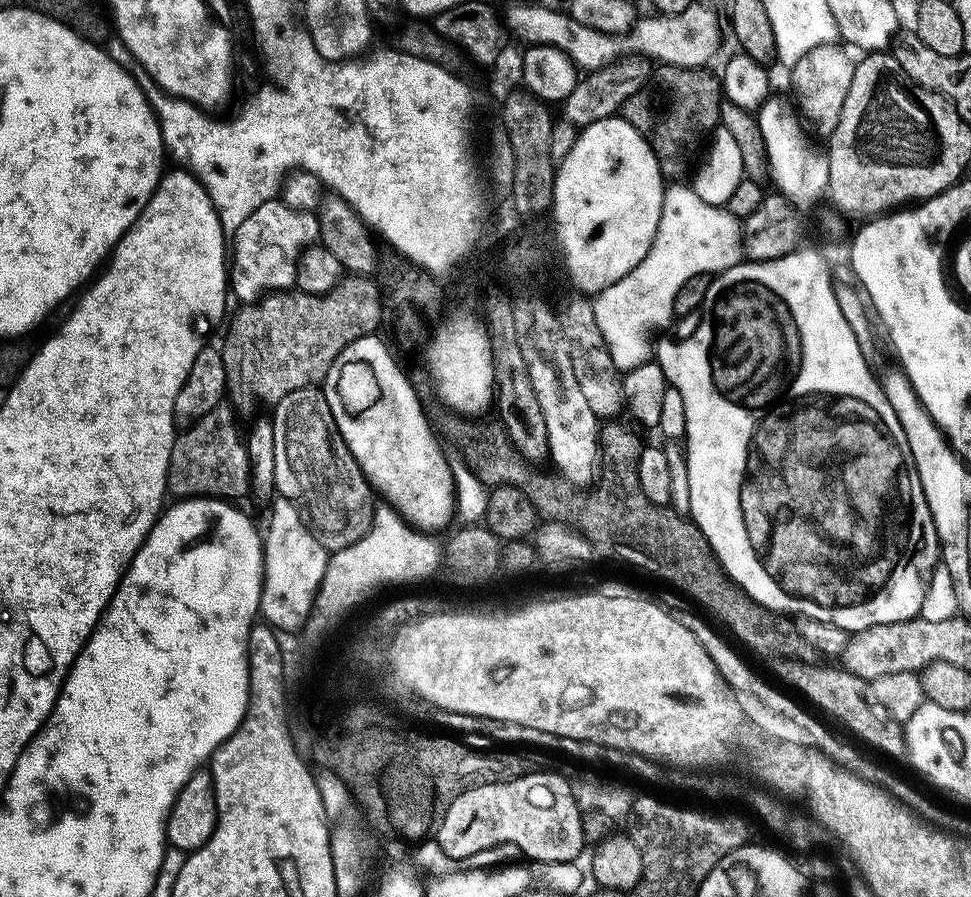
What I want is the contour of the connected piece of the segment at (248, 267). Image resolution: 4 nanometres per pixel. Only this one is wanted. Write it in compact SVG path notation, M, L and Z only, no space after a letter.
M277 198L262 202L238 226L234 234L233 242L230 244L230 292L233 297L241 300L241 305L252 306L263 301L269 294L280 294L291 289L296 283L296 267L300 262L300 256L305 249L313 247L320 238L320 221L316 212L299 212L290 205L284 203L283 199Z

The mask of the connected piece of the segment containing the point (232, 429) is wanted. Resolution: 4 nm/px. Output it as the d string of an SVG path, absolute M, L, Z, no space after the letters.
M221 402L210 410L210 414L187 425L177 435L170 450L168 492L176 498L206 496L236 502L239 496L252 491L252 462L248 457L245 433L242 428L240 432L235 410L228 402Z

